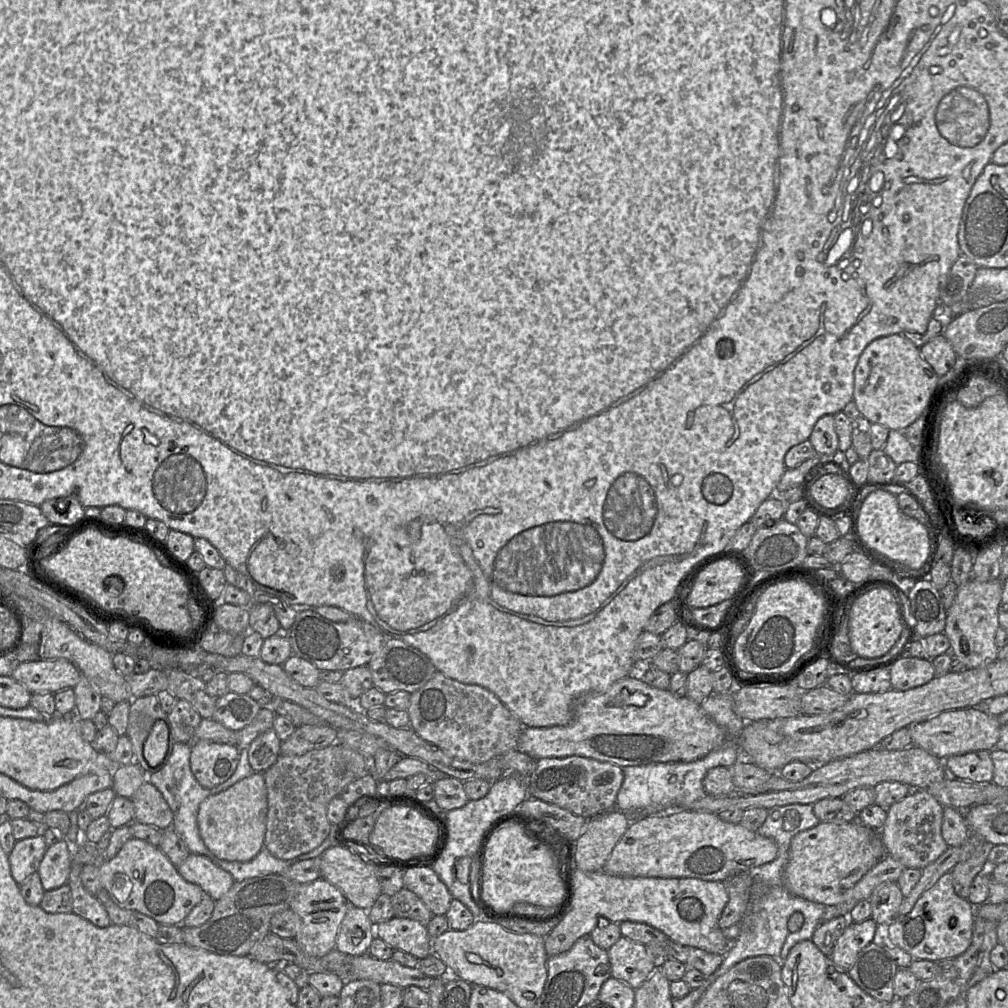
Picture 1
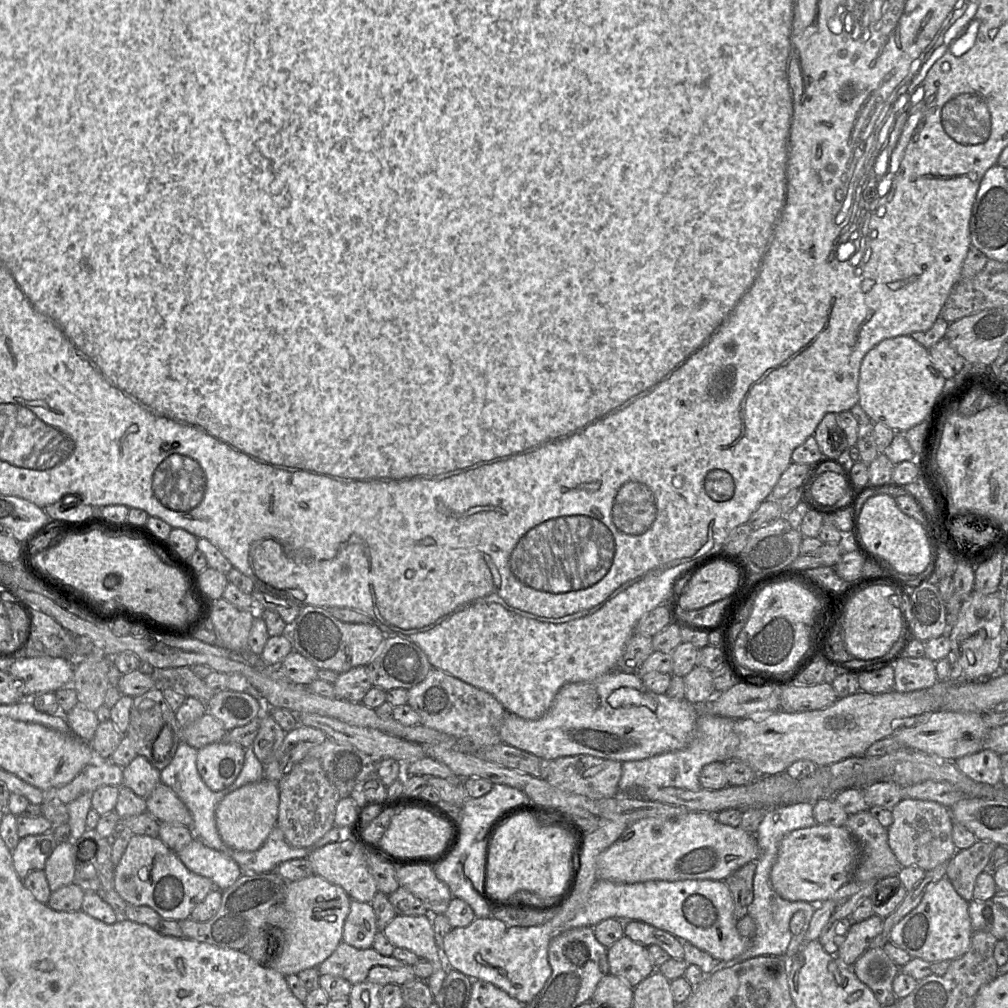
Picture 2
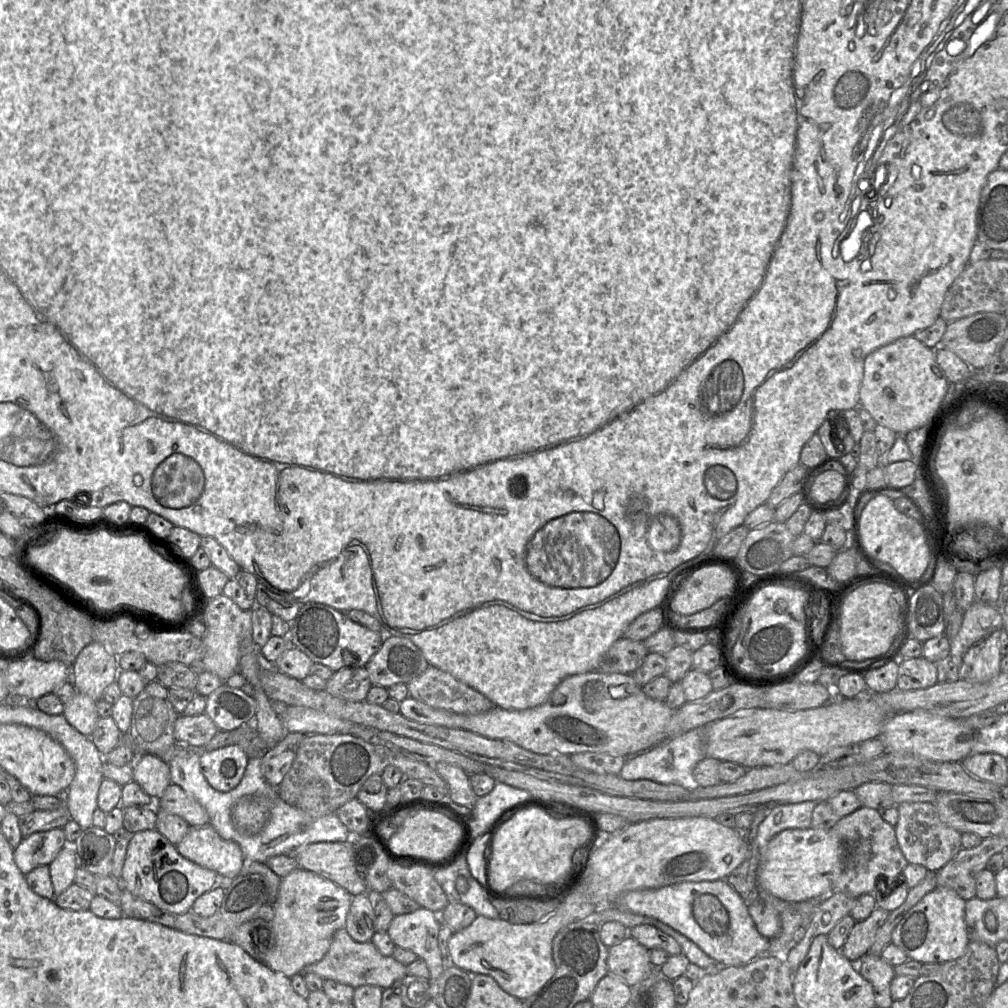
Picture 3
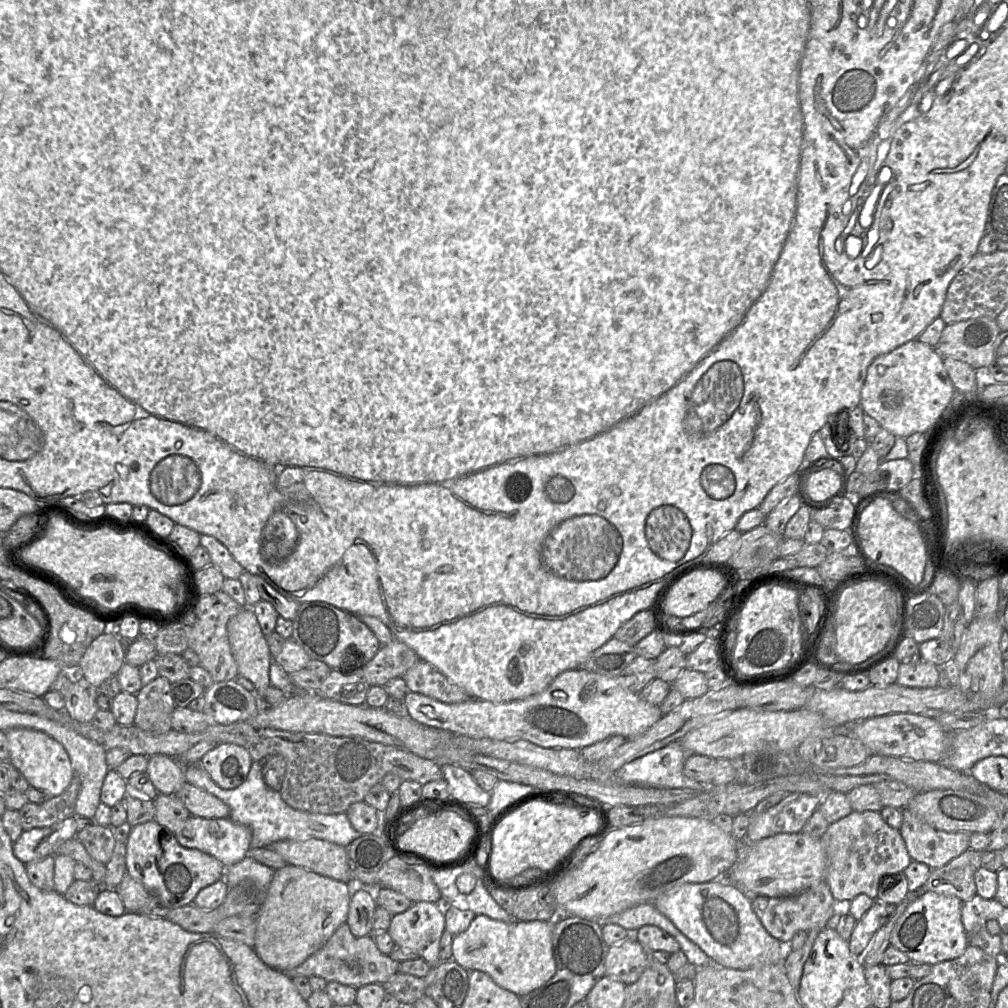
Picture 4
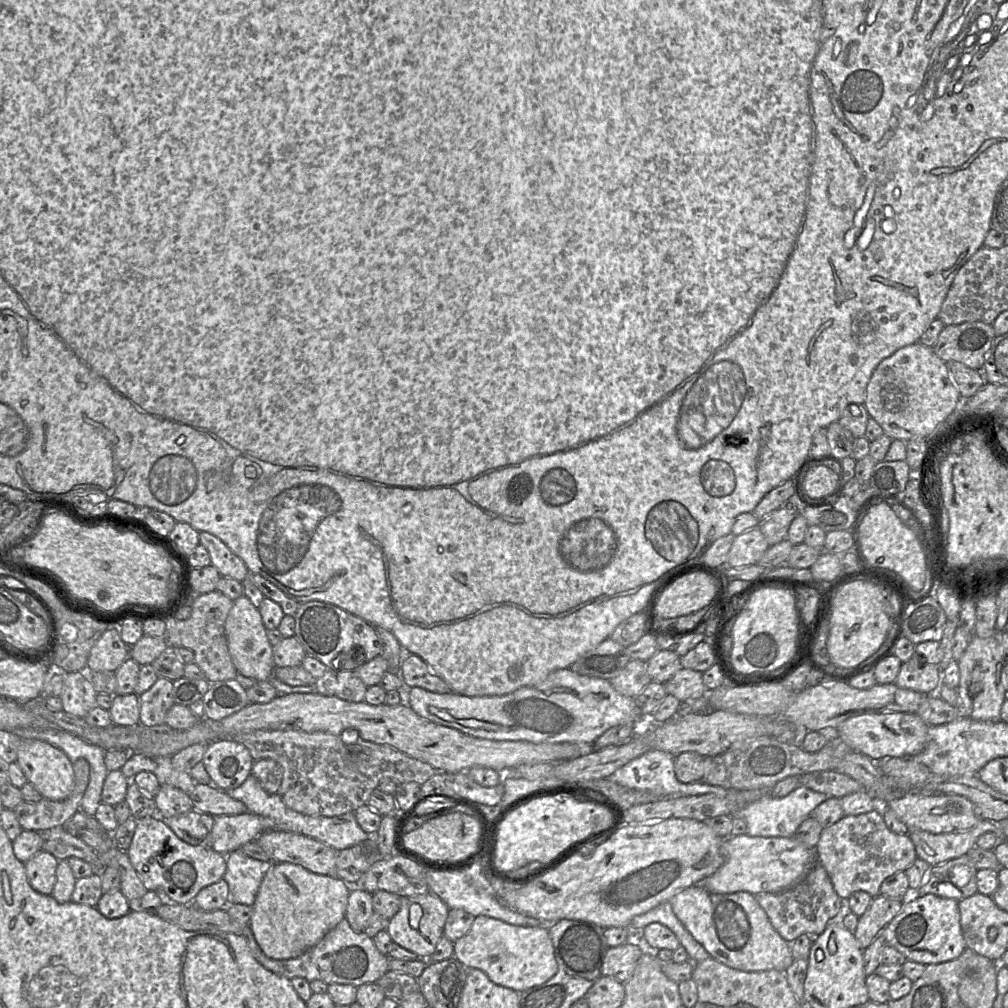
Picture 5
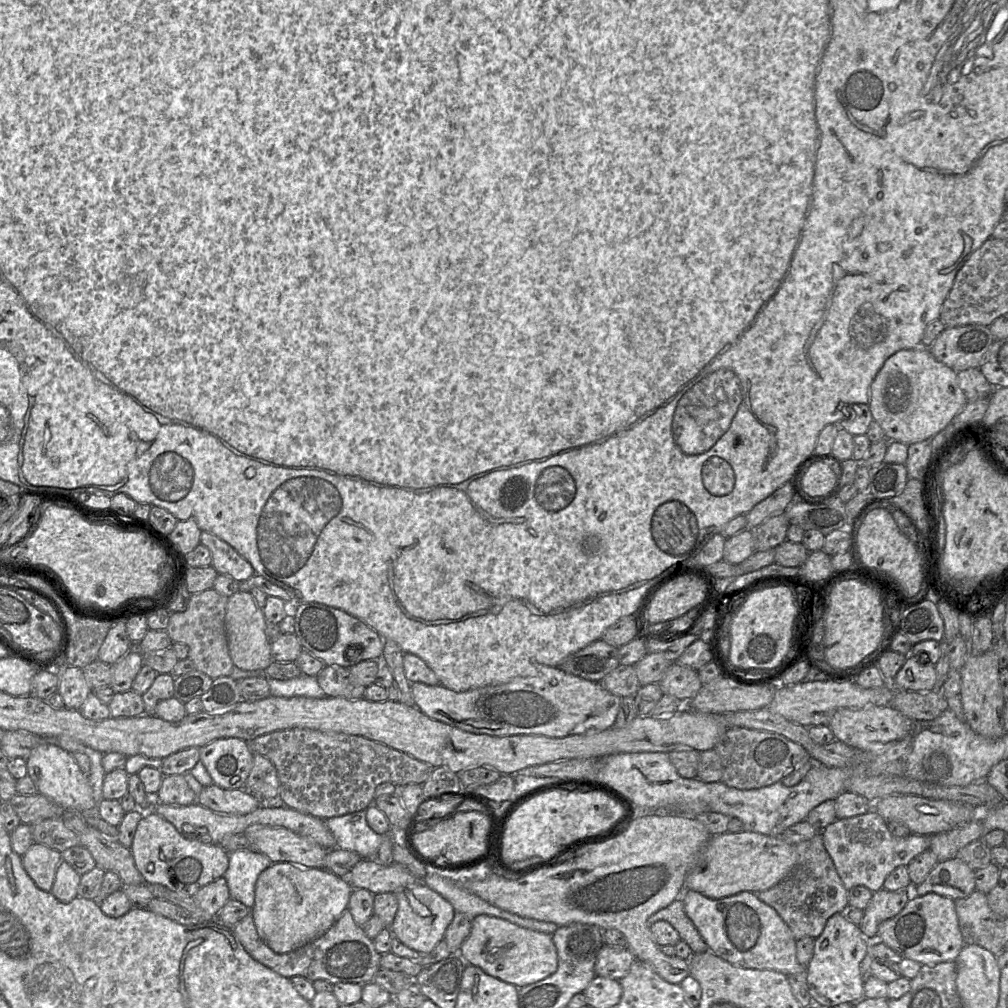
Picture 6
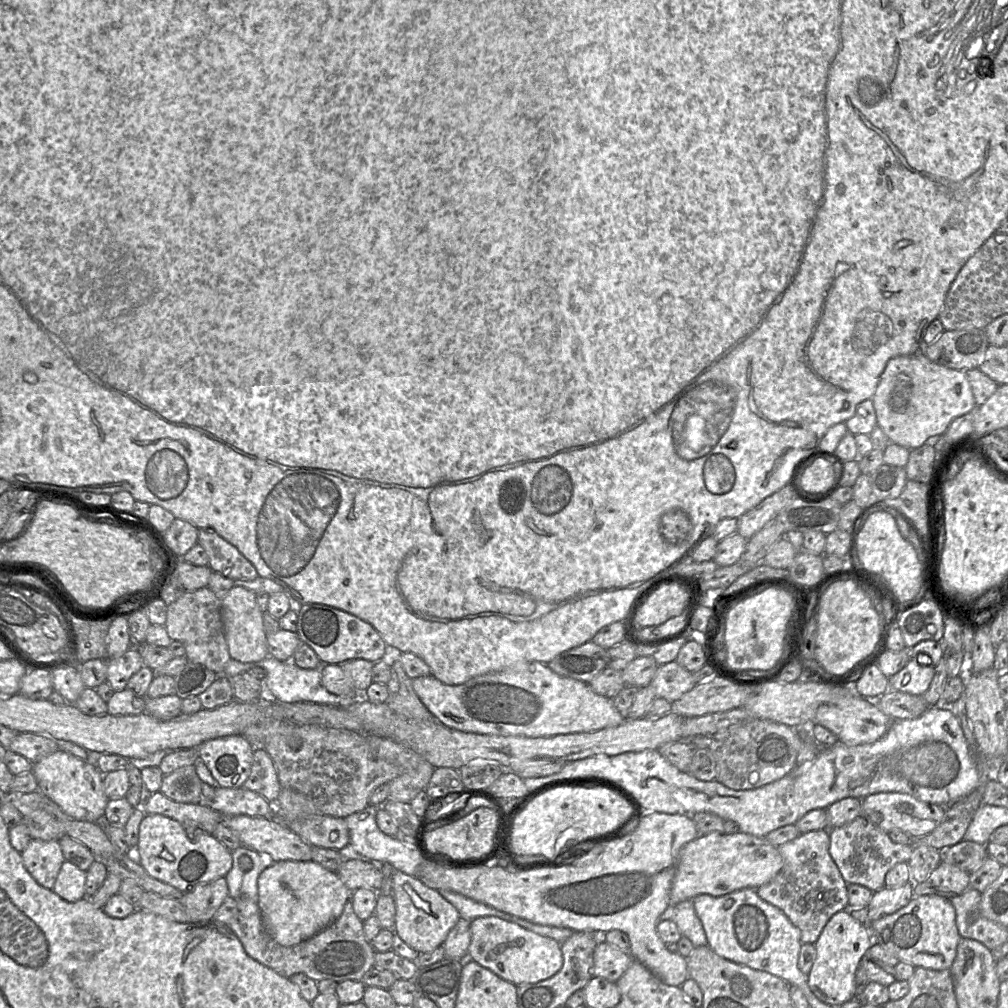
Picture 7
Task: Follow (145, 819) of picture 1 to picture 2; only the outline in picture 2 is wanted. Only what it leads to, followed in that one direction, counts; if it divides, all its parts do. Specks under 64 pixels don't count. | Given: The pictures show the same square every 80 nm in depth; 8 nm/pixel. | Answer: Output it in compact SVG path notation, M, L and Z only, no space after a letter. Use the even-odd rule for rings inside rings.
M159 783L146 798L146 811L159 822L179 823L191 829L192 816L186 805L167 785Z

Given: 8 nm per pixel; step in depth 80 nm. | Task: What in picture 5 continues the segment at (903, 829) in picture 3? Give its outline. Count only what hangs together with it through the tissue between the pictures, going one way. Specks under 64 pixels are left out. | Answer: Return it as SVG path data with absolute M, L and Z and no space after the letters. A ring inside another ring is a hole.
M981 818L979 823L963 832L934 834L923 830L910 830L917 857L932 867L966 855L978 838L987 831L995 830L995 823Z

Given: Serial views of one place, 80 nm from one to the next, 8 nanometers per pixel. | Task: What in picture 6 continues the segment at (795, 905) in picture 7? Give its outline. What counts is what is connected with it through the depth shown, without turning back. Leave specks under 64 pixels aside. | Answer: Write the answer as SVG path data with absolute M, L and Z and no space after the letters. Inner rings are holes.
M822 831L796 844L795 849L797 861L790 873L777 885L755 894L778 913L796 941L803 937L816 939L823 932L828 919L848 906L849 891L825 849Z

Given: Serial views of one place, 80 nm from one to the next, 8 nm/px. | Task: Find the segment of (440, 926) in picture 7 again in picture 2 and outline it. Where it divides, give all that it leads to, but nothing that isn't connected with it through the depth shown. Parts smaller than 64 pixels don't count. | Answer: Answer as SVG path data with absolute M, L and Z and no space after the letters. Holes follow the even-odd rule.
M396 914L380 930L394 947L408 949L419 958L425 958L432 964L433 972L426 982L432 995L436 995L449 968L440 948L436 944L431 916L429 914Z

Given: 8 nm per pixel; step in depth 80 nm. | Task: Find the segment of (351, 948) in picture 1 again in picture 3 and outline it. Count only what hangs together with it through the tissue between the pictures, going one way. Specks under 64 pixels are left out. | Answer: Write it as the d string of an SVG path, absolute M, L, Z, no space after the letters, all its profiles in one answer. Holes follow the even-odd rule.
M359 894L352 897L347 914L345 929L357 942L371 941L375 933L374 897L371 894Z

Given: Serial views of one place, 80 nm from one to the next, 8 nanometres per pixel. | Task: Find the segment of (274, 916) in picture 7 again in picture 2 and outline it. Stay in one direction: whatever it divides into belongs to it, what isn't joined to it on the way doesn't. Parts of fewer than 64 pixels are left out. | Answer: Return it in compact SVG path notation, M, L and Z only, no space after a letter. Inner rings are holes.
M313 873L288 882L284 906L289 913L289 922L283 930L284 944L281 953L268 965L284 976L317 968L342 941L344 921L350 911L351 901L342 887Z

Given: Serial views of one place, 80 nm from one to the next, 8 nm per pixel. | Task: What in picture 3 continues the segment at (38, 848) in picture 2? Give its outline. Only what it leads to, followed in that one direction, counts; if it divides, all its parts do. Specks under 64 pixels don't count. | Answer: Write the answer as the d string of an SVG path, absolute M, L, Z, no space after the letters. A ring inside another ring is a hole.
M62 827L35 832L24 837L14 849L14 861L25 876L38 866L49 865L66 845Z

